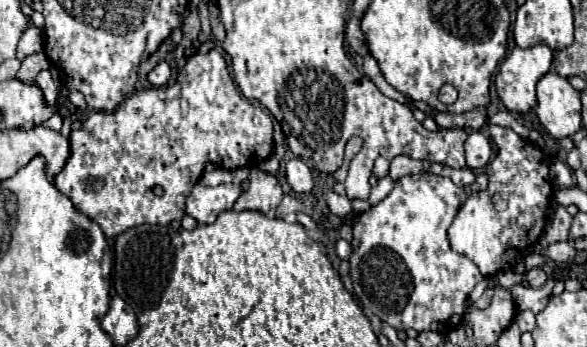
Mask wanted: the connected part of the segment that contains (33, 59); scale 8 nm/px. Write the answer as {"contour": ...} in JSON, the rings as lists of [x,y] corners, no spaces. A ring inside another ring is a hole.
{"contour":[[[44,53],[32,54],[22,60],[22,66],[16,74],[16,78],[26,84],[36,84],[36,76],[42,70],[49,70],[51,63]]]}

